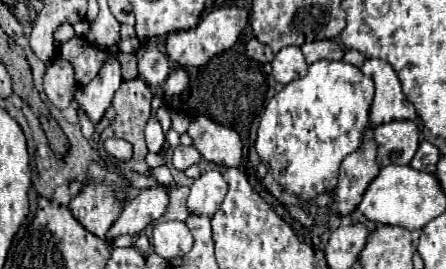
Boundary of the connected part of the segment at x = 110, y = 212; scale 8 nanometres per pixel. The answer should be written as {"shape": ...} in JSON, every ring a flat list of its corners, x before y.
{"shape":[[92,163,90,165,90,181,86,183,84,191,78,197,72,199,68,209,84,229,88,229,96,237,104,239,110,225,118,219,118,215,122,211,122,201,126,199,126,195,128,195,128,183,120,173,110,171,110,169,106,169,106,167,98,165,98,163]]}

